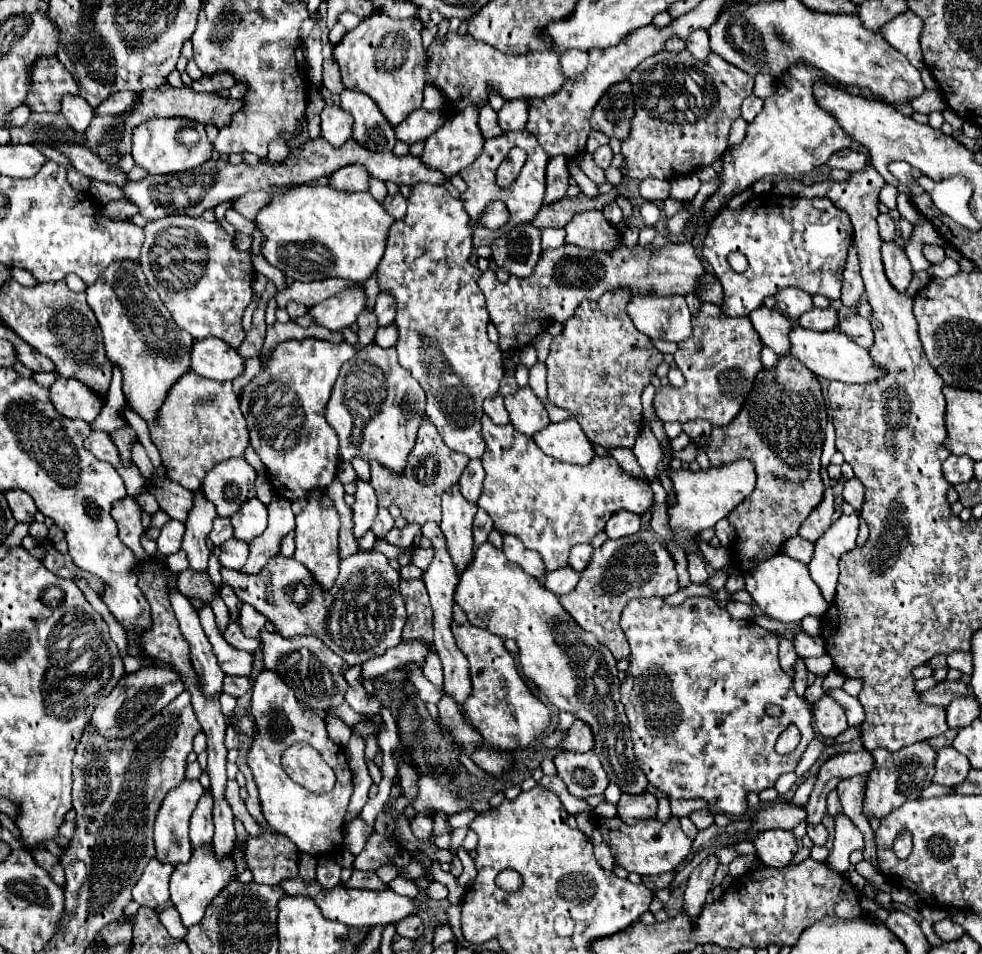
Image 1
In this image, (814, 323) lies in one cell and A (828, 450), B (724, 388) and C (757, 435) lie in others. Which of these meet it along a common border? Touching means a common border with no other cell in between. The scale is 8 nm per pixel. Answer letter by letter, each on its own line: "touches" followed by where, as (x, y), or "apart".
A: apart
B: apart
C: apart

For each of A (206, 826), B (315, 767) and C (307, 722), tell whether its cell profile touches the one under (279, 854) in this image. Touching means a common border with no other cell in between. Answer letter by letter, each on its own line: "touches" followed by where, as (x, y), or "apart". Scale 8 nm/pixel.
A: apart
B: apart
C: touches (289, 840)

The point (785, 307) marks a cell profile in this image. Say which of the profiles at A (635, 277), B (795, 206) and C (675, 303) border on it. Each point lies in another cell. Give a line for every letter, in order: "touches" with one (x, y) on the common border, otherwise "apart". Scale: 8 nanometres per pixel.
A: apart
B: touches (794, 287)
C: apart

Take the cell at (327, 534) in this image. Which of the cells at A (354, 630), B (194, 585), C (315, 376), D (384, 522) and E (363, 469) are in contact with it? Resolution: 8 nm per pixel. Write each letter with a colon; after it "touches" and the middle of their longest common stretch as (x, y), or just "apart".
A: touches (314, 578)
B: apart
C: touches (315, 489)
D: apart
E: apart

